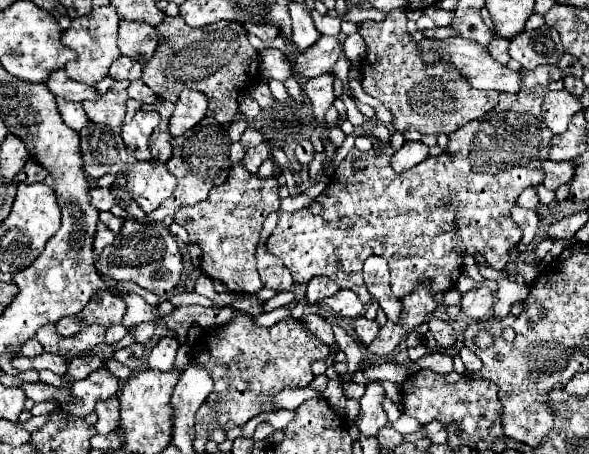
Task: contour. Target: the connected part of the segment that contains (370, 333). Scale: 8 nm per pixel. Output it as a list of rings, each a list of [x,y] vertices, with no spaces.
[[[365,316],[357,318],[357,338],[361,340],[361,344],[371,344],[379,334],[379,324],[377,320],[369,320]]]

